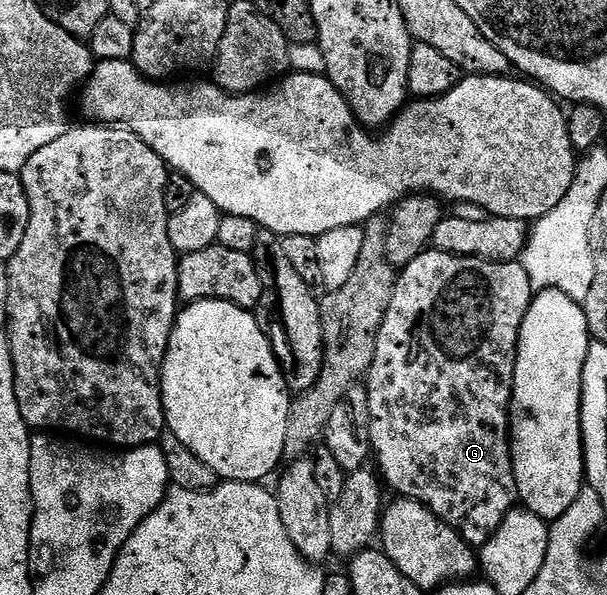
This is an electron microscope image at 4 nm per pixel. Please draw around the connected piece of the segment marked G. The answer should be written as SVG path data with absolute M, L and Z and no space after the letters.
M426 249L415 261L400 268L395 285L395 293L391 297L391 305L387 305L387 313L383 317L383 325L379 329L377 348L373 364L367 376L367 390L371 405L371 455L377 459L376 470L383 480L384 486L389 487L400 498L414 499L422 503L427 510L435 513L463 541L473 548L479 549L503 525L503 517L518 506L517 482L513 472L513 449L509 441L509 402L513 396L513 378L515 377L515 361L517 360L517 342L523 325L523 317L531 313L534 306L535 288L527 277L527 269L521 262L492 263L471 257L459 257L451 253Z

